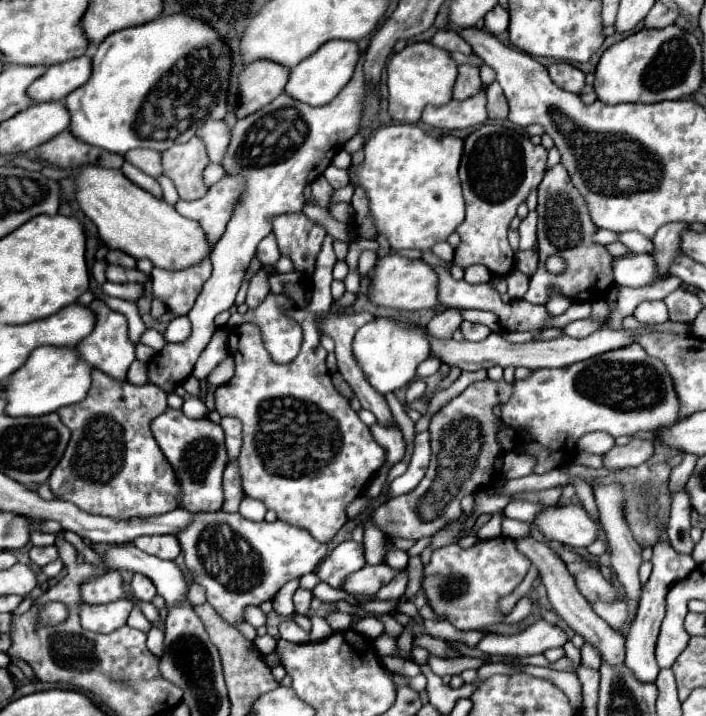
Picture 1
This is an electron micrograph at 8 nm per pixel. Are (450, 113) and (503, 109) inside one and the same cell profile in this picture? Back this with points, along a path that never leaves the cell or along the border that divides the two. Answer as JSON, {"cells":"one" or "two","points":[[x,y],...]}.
{"cells":"two","points":[[483,90],[485,91],[485,96],[487,99],[486,109],[489,122]]}

